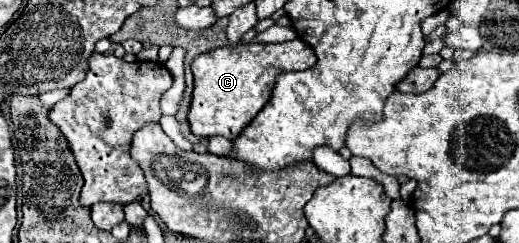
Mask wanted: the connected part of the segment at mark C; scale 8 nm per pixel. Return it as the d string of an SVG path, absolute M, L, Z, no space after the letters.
M301 39L267 45L263 43L247 43L233 47L219 47L207 53L201 53L193 59L191 71L195 77L195 89L189 107L189 127L191 133L207 139L207 137L225 137L229 141L237 139L241 131L257 117L257 113L265 107L271 97L275 77L283 71L303 71L317 63L315 51Z

